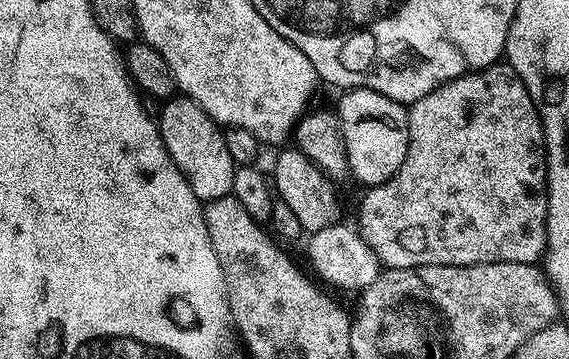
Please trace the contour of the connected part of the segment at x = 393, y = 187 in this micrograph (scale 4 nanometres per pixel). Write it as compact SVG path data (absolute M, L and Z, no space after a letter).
M499 61L490 67L482 68L480 73L467 73L461 75L459 79L448 81L444 85L440 85L432 93L428 93L424 97L420 97L420 101L409 104L408 114L406 116L406 124L410 126L408 129L408 141L410 144L406 146L406 156L404 157L404 165L400 165L400 169L388 181L384 181L380 185L369 188L365 192L366 196L362 199L362 204L358 207L358 223L357 230L360 232L362 239L376 253L379 264L386 269L404 269L405 267L427 267L428 265L456 265L457 267L467 267L468 265L476 265L477 263L499 263L500 261L512 261L513 263L532 263L537 264L539 260L545 256L546 250L546 218L548 217L548 193L546 192L546 134L542 132L542 122L538 116L538 106L532 101L532 97L528 93L528 89L524 85L524 81L520 81L520 77L510 68L509 63Z

